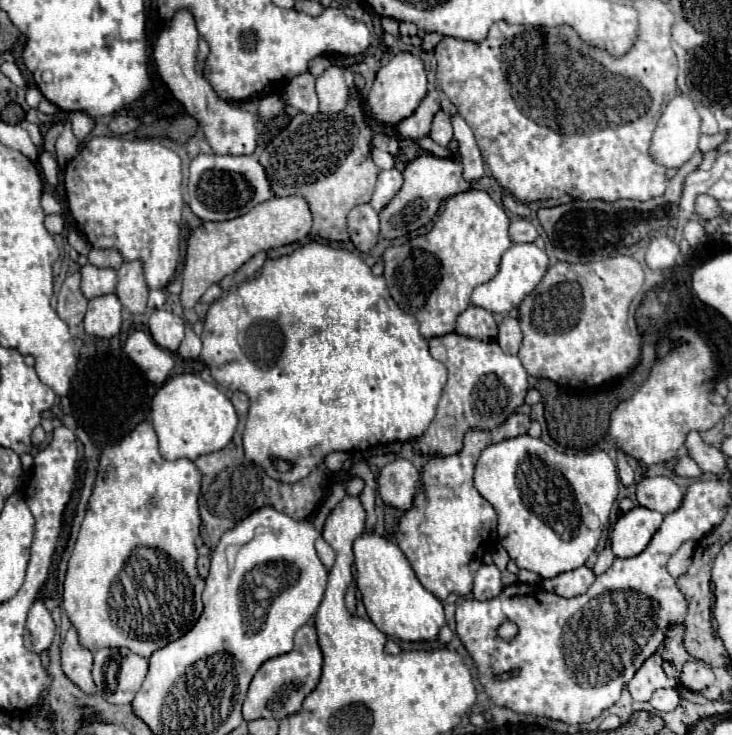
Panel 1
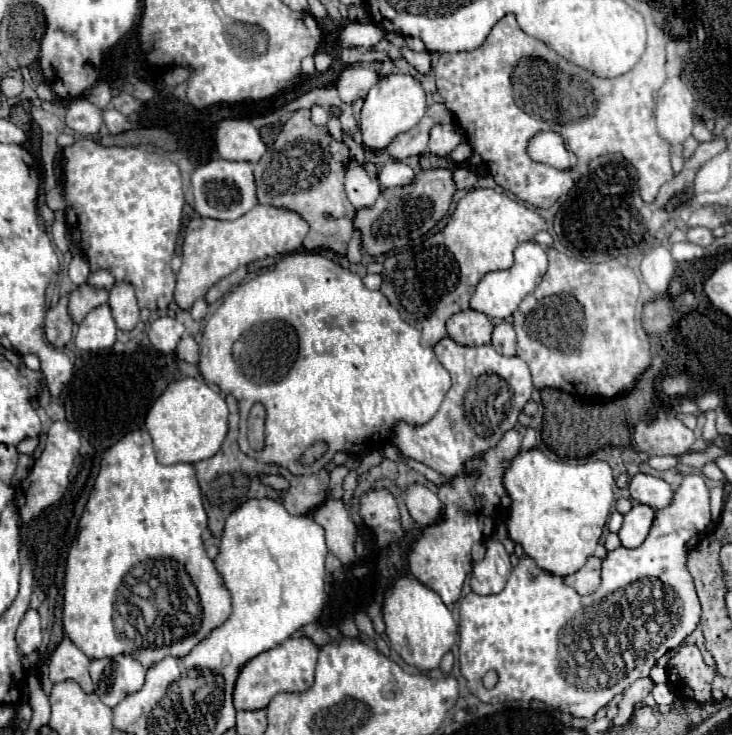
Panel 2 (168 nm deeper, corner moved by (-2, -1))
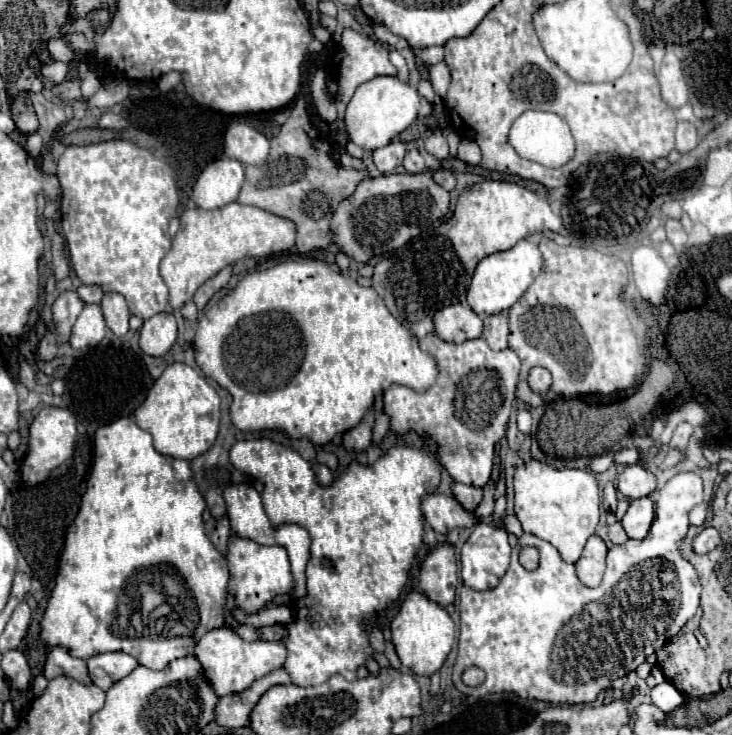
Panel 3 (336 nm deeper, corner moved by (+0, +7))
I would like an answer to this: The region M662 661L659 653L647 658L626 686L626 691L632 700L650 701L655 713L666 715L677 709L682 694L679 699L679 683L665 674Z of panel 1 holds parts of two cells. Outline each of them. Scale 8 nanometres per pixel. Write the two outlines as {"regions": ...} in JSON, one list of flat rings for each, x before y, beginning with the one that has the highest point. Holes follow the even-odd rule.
{"regions":[[[659,653,653,654,635,672,633,679,626,686,626,691,630,693,632,700,650,701,656,690,679,688,678,681,663,671,662,661]],[[679,688,676,689,659,689,654,692,650,699,650,704,655,713,666,715,675,711,682,702,682,694,679,699]]]}

